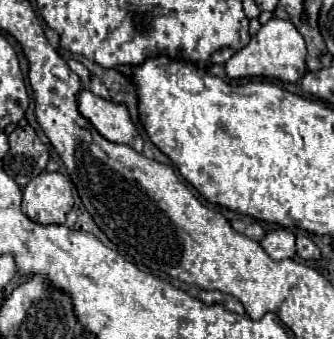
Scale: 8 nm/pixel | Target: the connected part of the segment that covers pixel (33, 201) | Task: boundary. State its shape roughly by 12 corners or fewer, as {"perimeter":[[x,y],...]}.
{"perimeter":[[42,171],[22,193],[22,211],[66,223],[74,205],[62,173]]}

